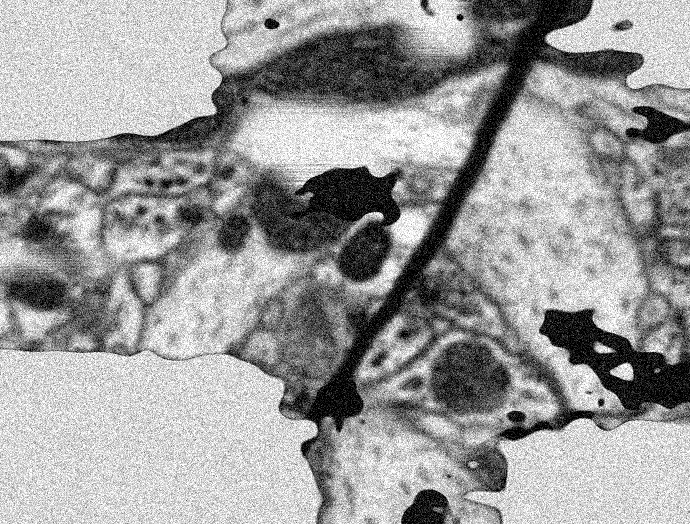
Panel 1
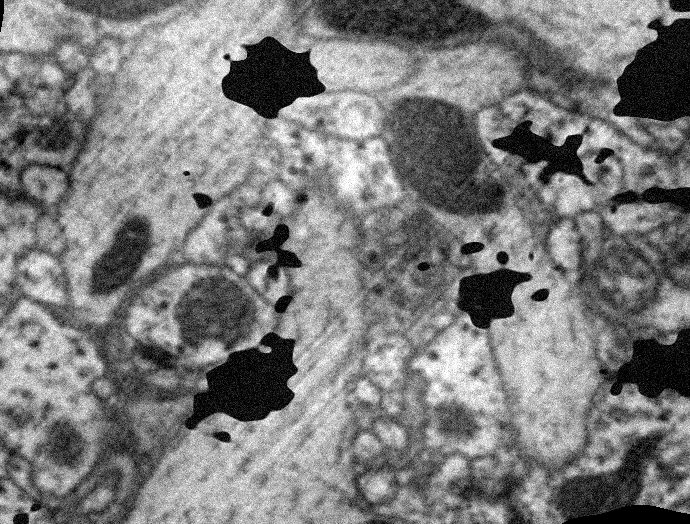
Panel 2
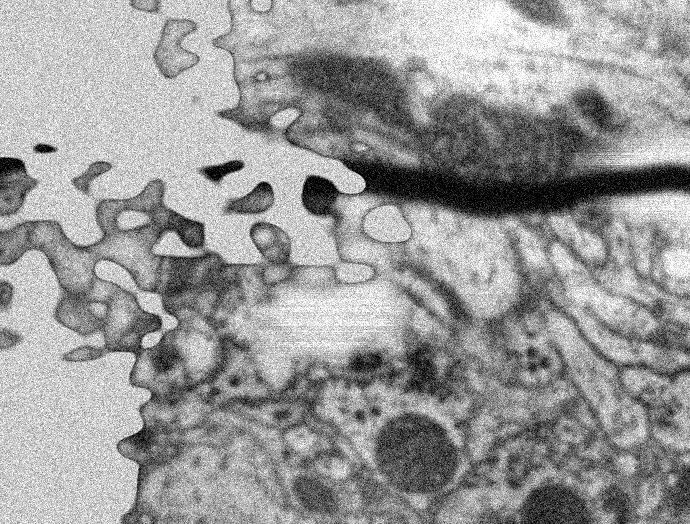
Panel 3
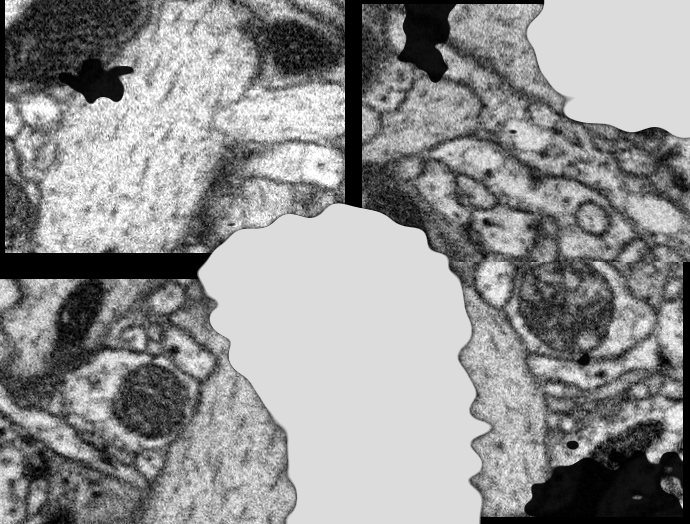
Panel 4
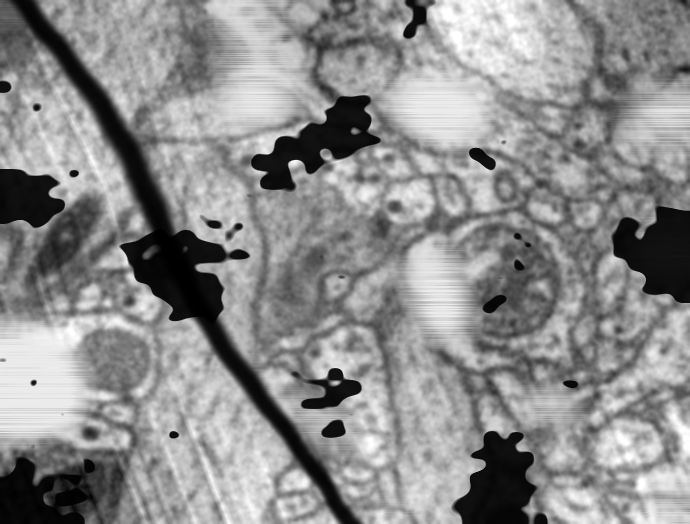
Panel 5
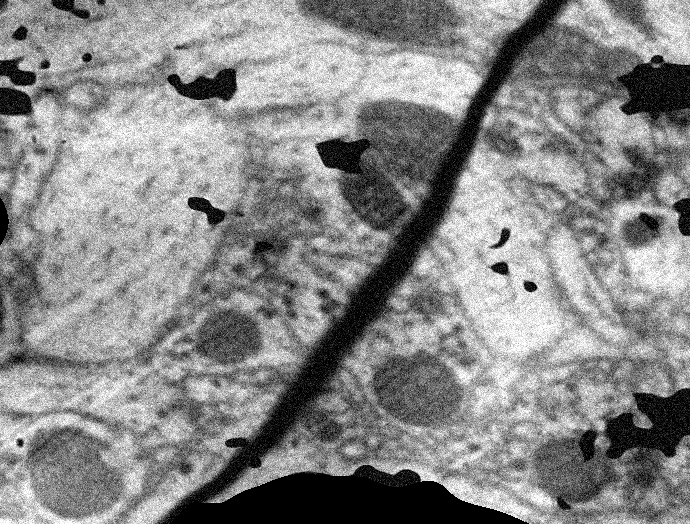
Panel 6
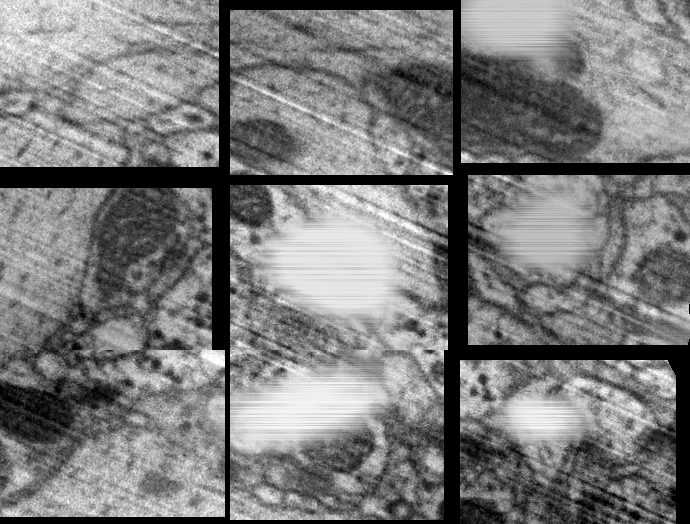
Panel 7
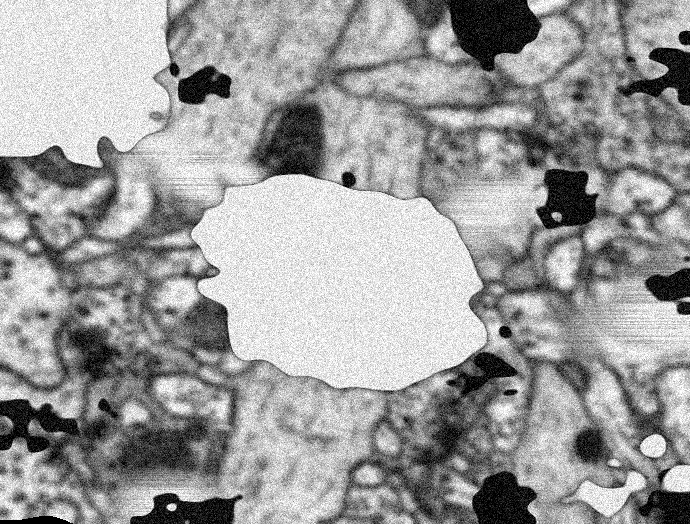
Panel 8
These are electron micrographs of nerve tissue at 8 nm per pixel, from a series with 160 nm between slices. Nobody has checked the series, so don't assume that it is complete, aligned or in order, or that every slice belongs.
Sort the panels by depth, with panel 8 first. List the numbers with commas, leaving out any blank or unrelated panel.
8, 5, 4, 2, 1, 6, 3, 7

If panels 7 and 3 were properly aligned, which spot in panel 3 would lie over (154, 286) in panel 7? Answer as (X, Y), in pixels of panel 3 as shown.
(223, 291)

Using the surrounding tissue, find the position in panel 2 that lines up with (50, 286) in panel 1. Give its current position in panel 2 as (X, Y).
(664, 254)

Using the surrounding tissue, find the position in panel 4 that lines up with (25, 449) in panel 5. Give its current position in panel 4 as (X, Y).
(53, 485)

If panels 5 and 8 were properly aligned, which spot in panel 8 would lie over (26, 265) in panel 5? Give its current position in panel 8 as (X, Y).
(144, 222)

